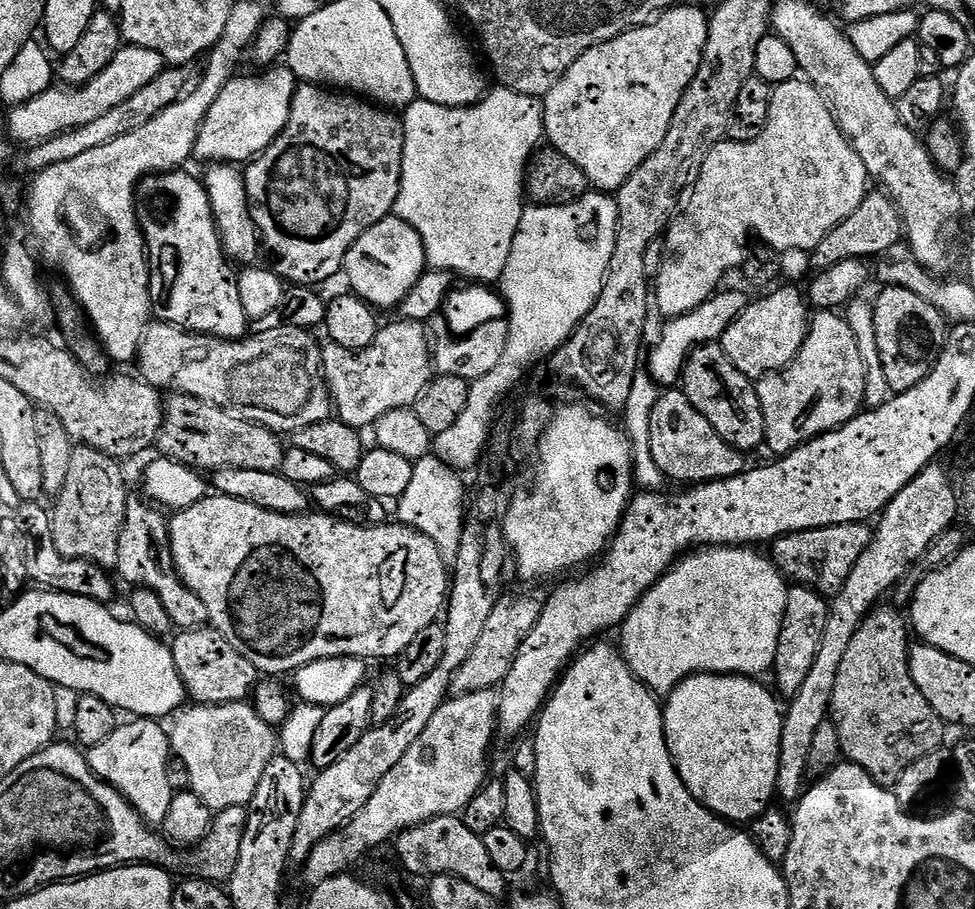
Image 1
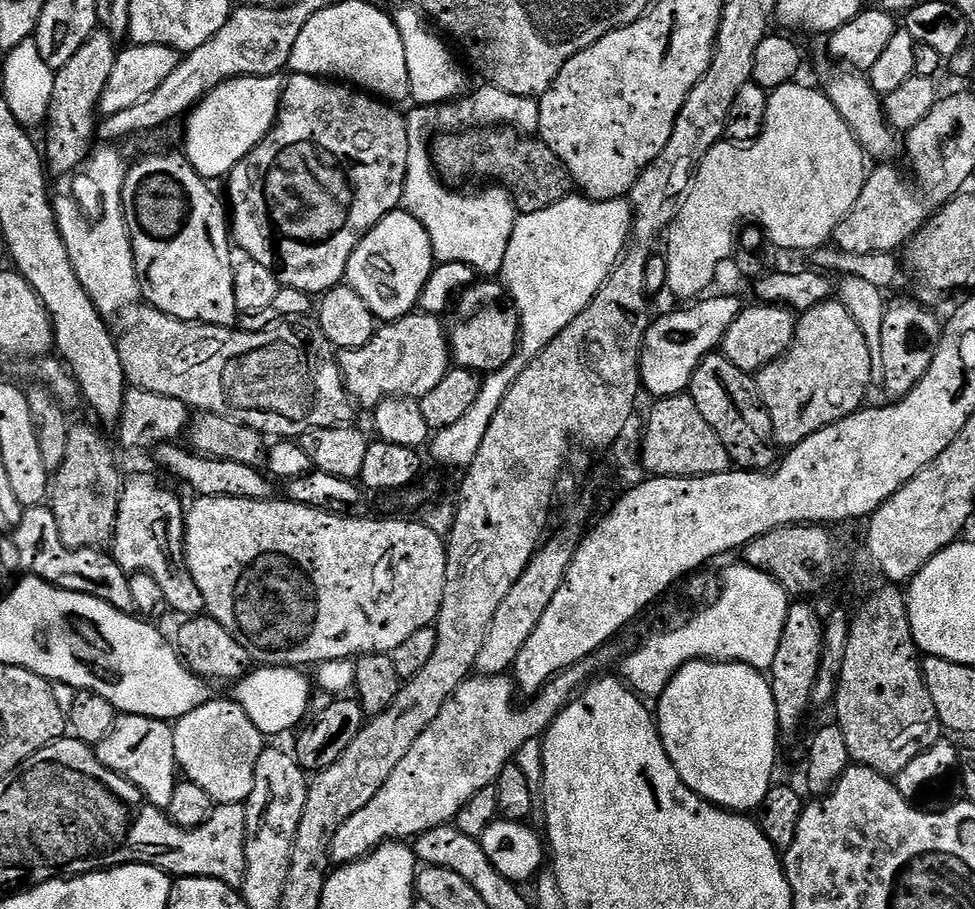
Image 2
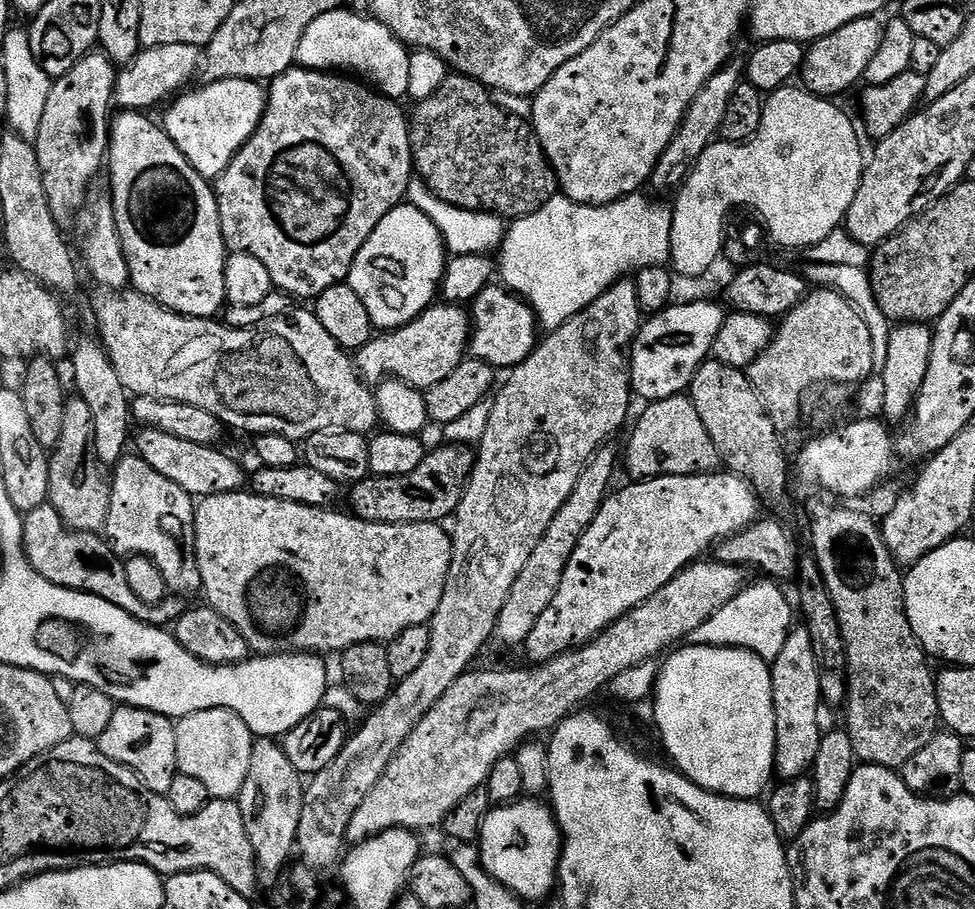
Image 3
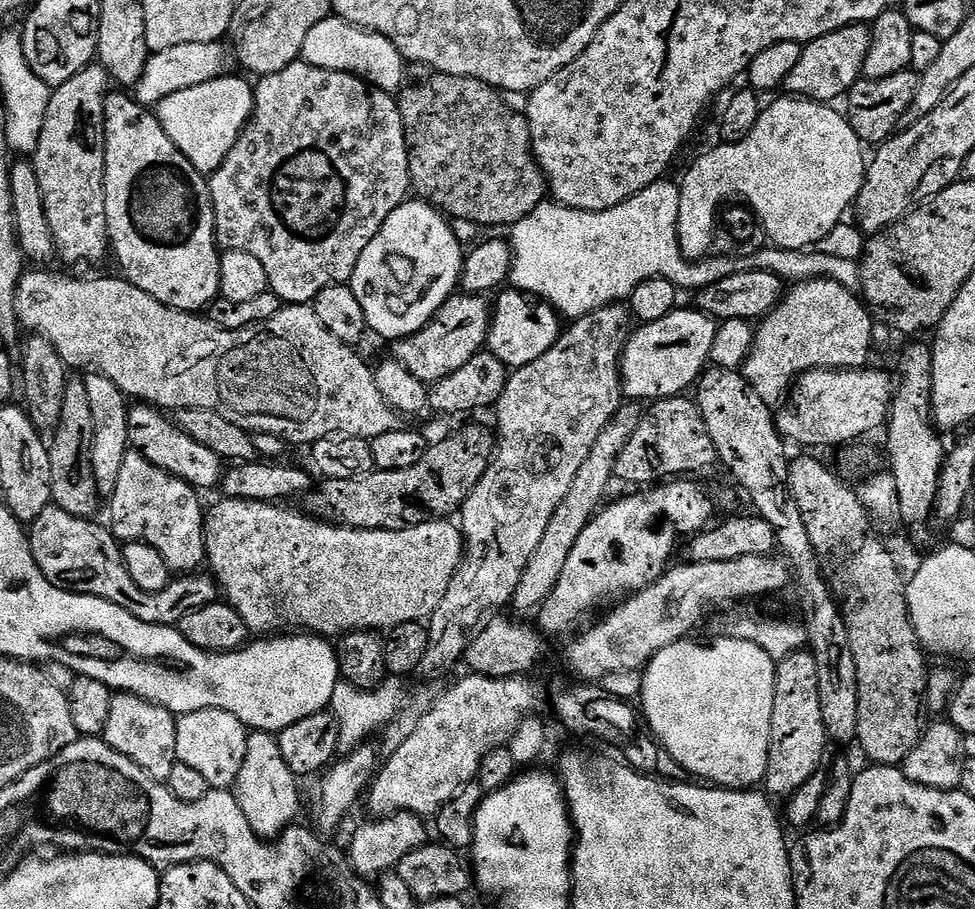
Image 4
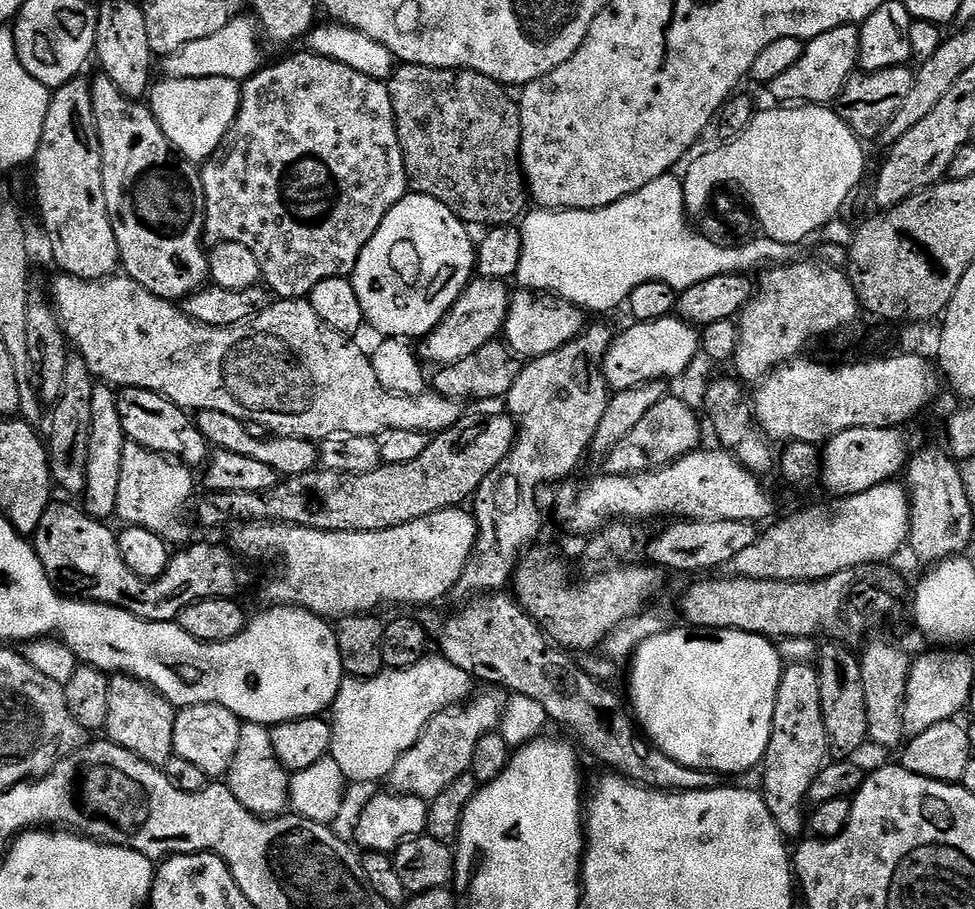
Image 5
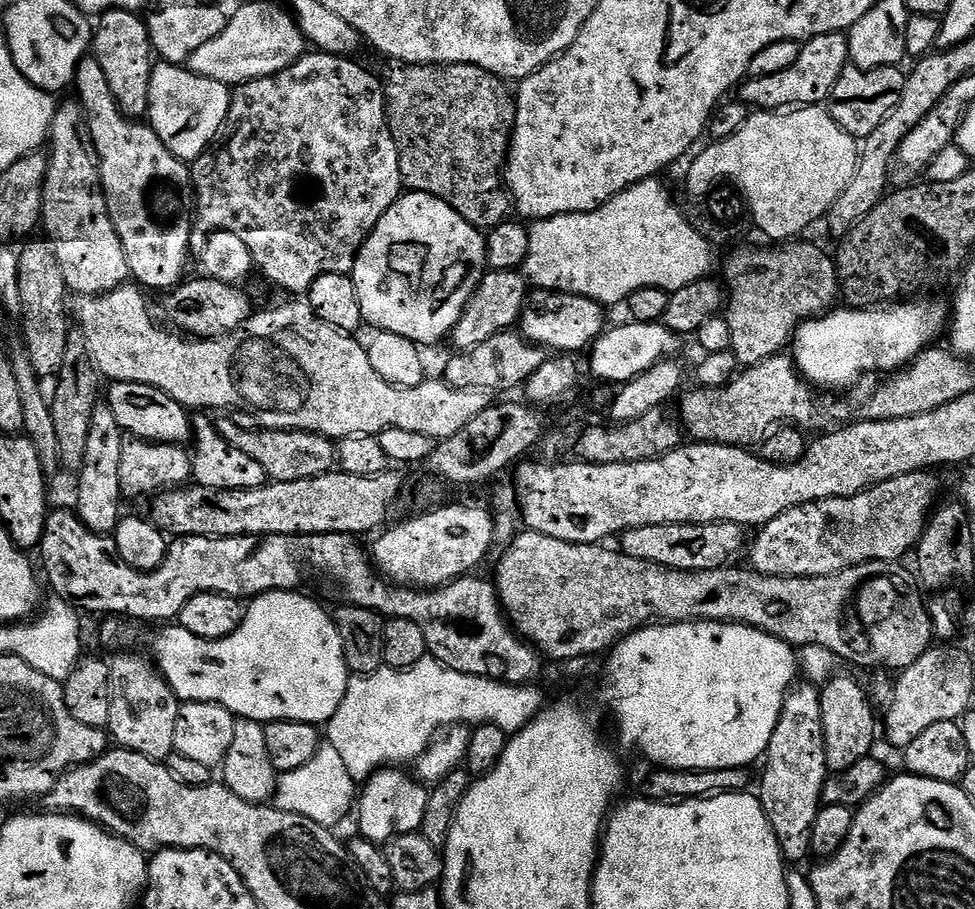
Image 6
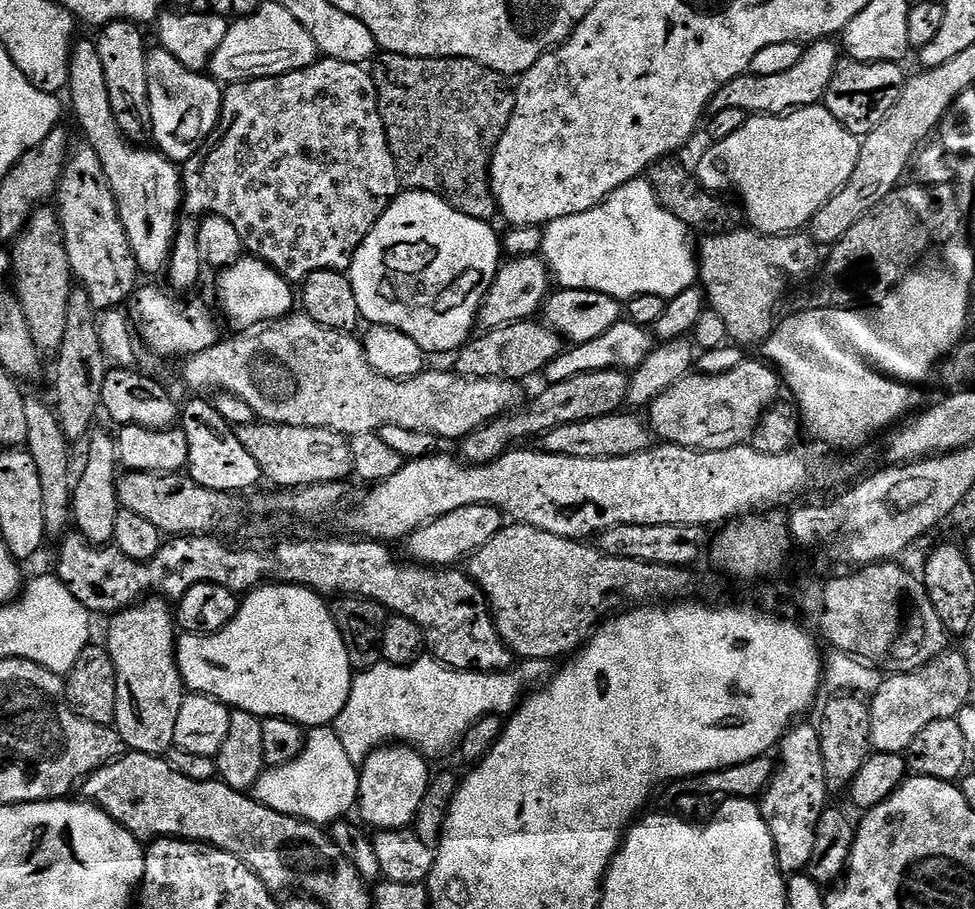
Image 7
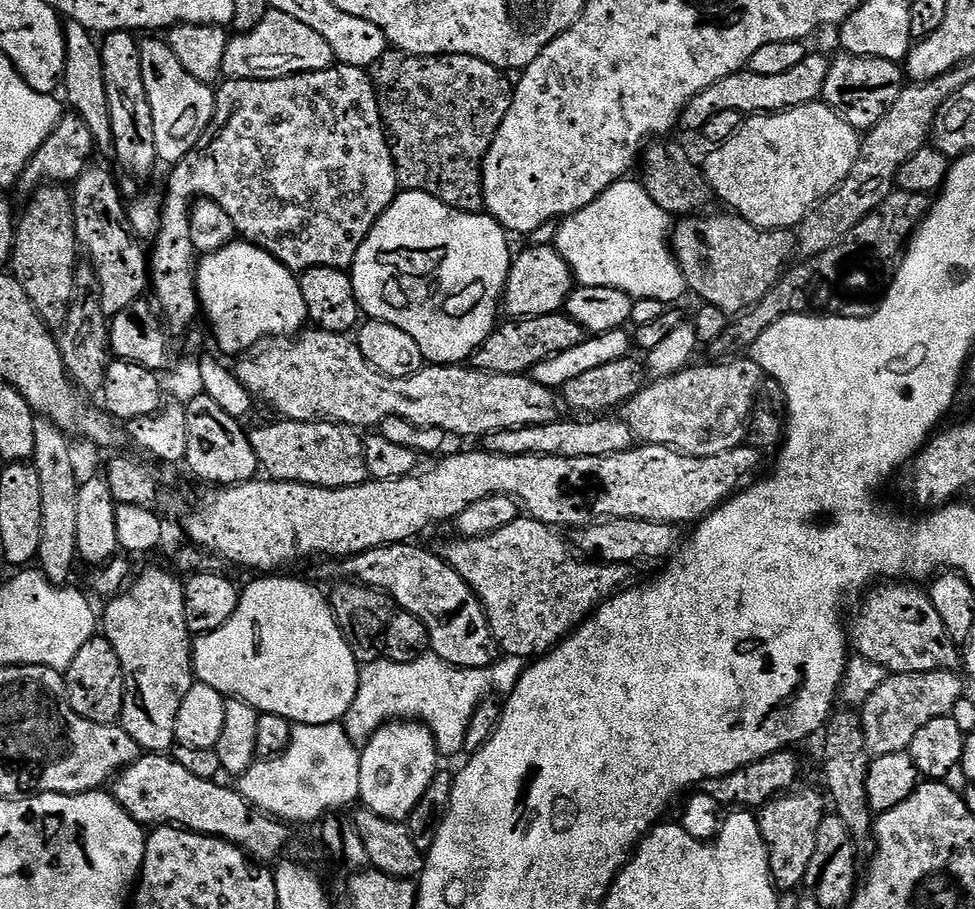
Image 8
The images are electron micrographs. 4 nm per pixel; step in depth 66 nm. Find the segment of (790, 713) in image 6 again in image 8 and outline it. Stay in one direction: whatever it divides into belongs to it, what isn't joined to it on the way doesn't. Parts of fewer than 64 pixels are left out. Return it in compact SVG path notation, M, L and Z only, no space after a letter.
M800 786L791 794L772 800L759 809L758 819L768 851L770 874L777 889L796 888L807 881L810 861L814 859L814 849L818 846L818 826L822 826L826 815L825 797L821 796L812 788Z

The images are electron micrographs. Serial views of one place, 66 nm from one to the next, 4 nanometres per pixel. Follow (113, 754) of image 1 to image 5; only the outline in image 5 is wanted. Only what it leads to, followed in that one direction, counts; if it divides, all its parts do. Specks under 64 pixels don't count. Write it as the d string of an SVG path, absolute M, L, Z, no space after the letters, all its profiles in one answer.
M116 674L108 681L110 686L110 714L108 715L107 739L130 750L138 758L162 766L173 756L174 722L177 709L156 689L135 680L133 676Z

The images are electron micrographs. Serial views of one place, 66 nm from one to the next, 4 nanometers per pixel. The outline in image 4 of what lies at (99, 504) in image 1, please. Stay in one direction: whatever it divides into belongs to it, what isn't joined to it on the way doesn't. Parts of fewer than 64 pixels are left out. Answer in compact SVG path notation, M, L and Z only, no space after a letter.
M80 378L69 379L66 394L62 394L62 418L51 433L48 450L52 503L66 510L66 514L92 518L97 515L96 507L102 503L100 491L94 482L94 466L90 466L90 446L93 438L94 418L84 381Z

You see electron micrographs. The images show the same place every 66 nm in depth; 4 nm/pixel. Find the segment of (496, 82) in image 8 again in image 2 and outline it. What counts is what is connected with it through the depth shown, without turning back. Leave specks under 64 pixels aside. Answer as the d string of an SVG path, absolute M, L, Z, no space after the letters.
M481 126L471 130L452 130L447 134L440 134L431 141L430 151L432 153L432 167L435 168L437 176L449 186L460 186L463 180L468 180L472 175L480 182L495 182L497 185L508 189L512 194L512 200L516 204L517 213L537 212L546 210L546 206L554 206L564 196L573 195L574 185L572 175L564 169L564 163L546 146L544 141L533 138L528 134L521 134L511 126Z

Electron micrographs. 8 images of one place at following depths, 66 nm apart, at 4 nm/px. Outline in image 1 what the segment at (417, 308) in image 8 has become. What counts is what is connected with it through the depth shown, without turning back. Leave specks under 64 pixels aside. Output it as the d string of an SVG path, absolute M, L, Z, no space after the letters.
M393 214L387 216L382 222L370 226L354 242L354 246L346 254L343 275L348 275L348 280L352 283L351 291L372 305L373 309L380 308L399 309L400 303L414 290L414 282L426 271L426 261L424 259L424 247L422 238L399 216Z

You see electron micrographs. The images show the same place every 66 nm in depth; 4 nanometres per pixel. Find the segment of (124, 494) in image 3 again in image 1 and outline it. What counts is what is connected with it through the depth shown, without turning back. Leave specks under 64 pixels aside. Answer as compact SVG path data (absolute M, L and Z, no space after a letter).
M132 498L128 501L128 509L118 542L115 575L117 577L120 575L128 586L154 590L154 594L162 600L166 614L170 614L173 625L177 629L205 627L209 619L202 598L198 598L194 590L190 590L180 581L180 575L176 572L172 562L172 547L168 545L169 517L159 507L143 499L140 500Z

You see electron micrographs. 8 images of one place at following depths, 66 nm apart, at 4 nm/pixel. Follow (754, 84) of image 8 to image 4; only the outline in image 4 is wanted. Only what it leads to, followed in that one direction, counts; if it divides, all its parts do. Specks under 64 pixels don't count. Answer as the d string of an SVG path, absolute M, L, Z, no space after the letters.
M847 24L830 34L822 34L818 38L808 41L803 45L804 53L798 58L798 66L790 70L790 74L784 79L783 87L789 88L793 97L802 100L819 100L821 102L836 102L839 98L847 97L848 91L856 85L856 81L864 76L864 63L866 54L870 50L870 38L872 37L868 24Z

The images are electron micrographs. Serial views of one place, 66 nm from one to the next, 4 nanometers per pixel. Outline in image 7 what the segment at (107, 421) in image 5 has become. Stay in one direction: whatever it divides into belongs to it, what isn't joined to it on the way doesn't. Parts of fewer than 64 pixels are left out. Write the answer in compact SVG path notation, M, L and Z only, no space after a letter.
M96 430L87 437L87 444L88 457L84 460L84 469L78 472L74 480L71 523L74 525L75 531L88 543L108 546L114 541L114 522L118 522L118 514L122 510L116 489L118 475L116 438L111 431L108 433Z

